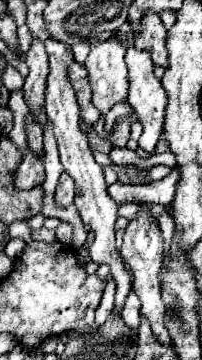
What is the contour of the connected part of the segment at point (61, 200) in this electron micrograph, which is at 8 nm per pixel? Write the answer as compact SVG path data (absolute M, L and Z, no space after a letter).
M63 173L55 191L55 203L59 207L69 207L73 203L73 195L75 195L75 183L67 173Z

